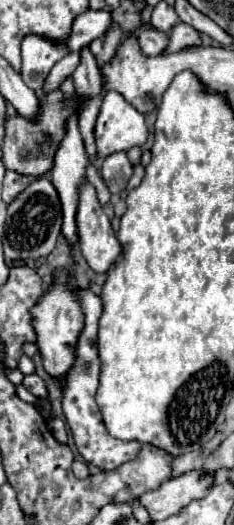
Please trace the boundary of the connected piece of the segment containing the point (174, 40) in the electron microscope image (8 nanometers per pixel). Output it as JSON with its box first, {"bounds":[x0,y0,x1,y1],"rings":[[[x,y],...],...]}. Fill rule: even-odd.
{"bounds":[163,22,199,54],"rings":[[[179,22],[177,28],[173,28],[173,32],[169,32],[169,46],[163,50],[163,54],[173,54],[187,46],[197,46],[197,44],[199,44],[197,30]]]}

